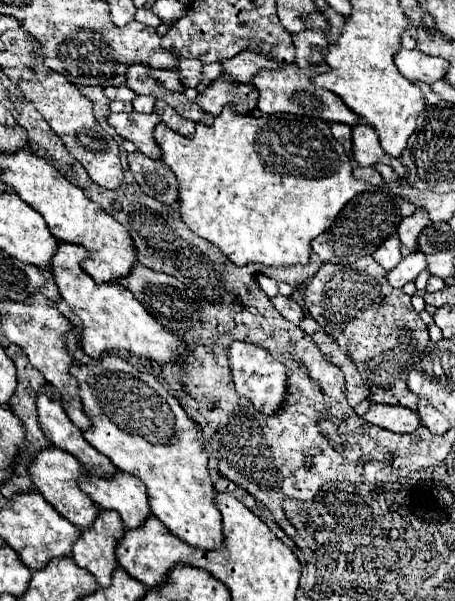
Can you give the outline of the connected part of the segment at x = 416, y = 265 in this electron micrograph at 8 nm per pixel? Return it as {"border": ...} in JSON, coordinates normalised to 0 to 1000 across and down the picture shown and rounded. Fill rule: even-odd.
{"border":[[[901,423],[897,429],[884,429],[879,439],[853,453],[853,469],[866,476],[866,479],[884,479],[892,469],[905,469],[914,466],[914,459],[941,446],[941,429],[936,423]]]}

